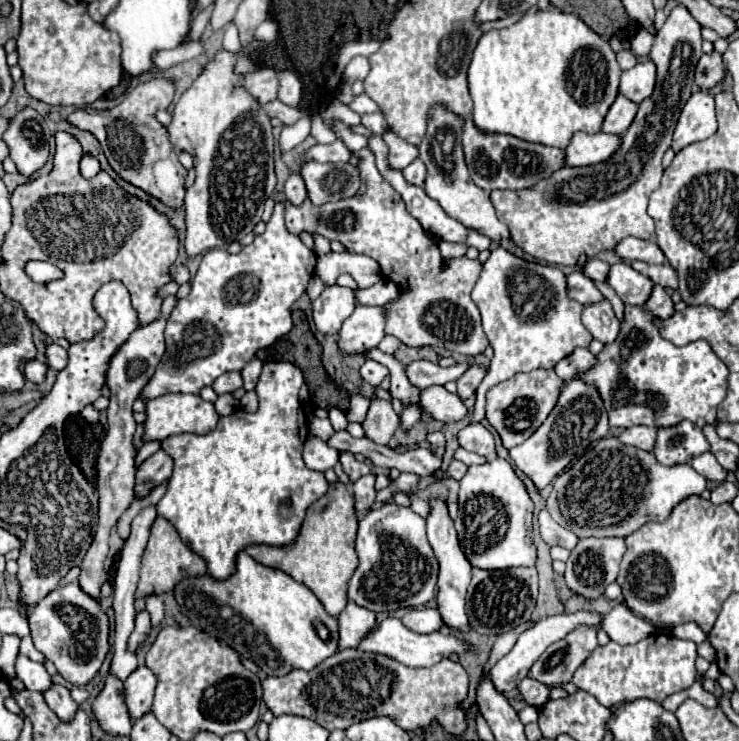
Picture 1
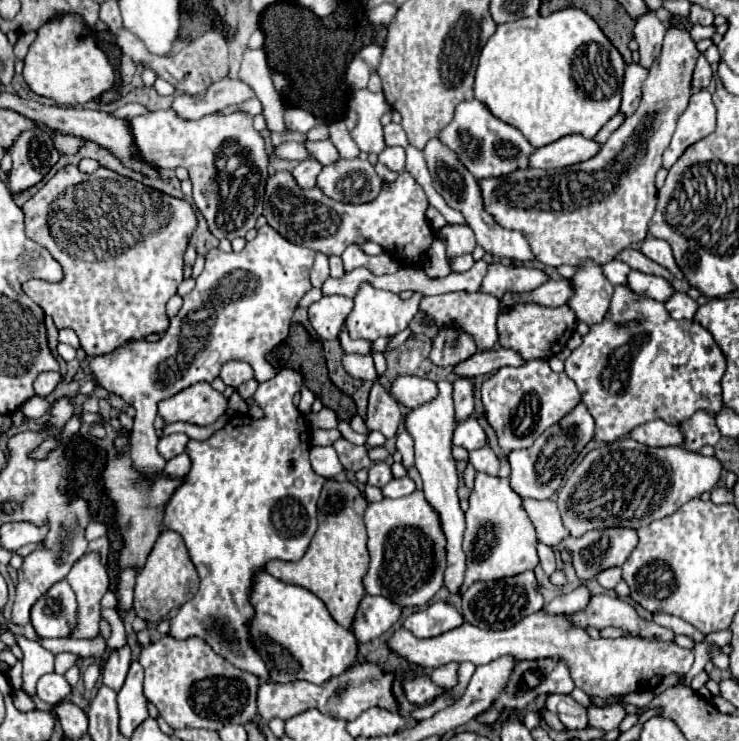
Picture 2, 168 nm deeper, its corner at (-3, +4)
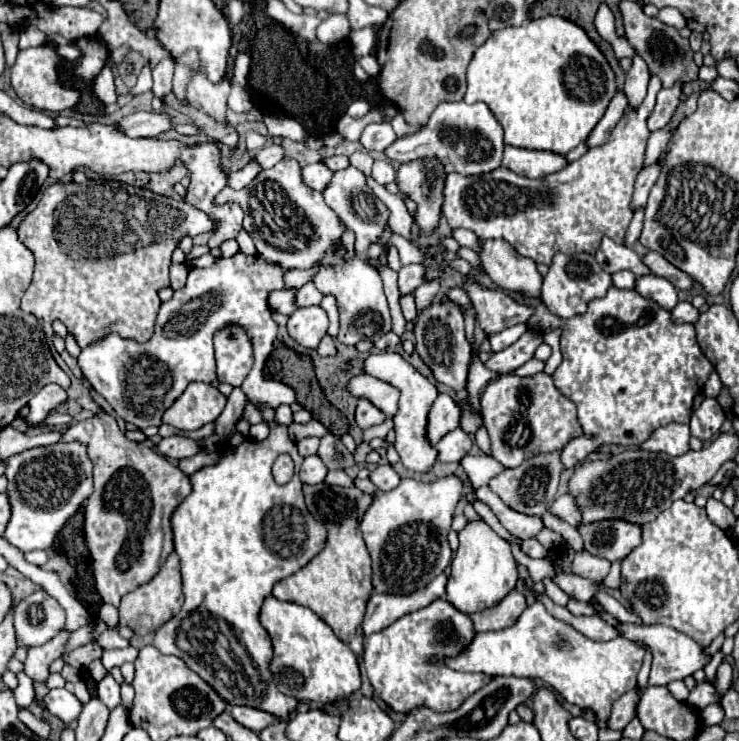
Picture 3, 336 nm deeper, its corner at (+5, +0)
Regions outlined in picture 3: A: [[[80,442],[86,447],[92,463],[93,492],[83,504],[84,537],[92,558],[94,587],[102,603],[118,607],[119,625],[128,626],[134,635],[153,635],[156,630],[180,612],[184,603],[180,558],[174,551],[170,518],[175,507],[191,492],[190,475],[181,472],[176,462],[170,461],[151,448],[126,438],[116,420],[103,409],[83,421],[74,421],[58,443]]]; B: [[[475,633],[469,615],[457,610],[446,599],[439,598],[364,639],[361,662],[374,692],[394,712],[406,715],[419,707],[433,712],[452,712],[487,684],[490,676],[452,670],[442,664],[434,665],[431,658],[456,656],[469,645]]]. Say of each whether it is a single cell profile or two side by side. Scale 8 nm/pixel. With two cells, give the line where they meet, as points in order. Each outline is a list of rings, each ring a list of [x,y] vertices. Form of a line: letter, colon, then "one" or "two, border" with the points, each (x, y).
A: two, border (173, 551), (164, 559), (159, 569), (147, 582), (128, 591), (121, 597), (118, 607)
B: one

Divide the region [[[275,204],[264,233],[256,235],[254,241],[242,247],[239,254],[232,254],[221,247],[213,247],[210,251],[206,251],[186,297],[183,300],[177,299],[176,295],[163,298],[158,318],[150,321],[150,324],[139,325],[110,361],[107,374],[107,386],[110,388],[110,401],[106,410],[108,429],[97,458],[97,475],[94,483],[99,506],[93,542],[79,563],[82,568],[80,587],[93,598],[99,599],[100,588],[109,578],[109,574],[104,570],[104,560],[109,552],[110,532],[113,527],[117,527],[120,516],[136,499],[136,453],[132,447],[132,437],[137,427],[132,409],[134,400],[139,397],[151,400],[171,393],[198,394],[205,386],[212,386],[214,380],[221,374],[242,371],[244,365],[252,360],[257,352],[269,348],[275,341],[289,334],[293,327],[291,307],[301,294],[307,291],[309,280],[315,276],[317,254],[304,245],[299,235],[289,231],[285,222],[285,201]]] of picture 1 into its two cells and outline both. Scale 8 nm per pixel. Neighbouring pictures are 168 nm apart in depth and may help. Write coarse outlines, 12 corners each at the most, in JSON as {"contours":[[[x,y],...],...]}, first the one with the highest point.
{"contours":[[[275,204],[204,253],[143,400],[198,394],[289,334],[317,254]],[[176,295],[110,361],[93,542],[79,565],[99,599],[108,538],[135,501],[133,404],[166,351]]]}

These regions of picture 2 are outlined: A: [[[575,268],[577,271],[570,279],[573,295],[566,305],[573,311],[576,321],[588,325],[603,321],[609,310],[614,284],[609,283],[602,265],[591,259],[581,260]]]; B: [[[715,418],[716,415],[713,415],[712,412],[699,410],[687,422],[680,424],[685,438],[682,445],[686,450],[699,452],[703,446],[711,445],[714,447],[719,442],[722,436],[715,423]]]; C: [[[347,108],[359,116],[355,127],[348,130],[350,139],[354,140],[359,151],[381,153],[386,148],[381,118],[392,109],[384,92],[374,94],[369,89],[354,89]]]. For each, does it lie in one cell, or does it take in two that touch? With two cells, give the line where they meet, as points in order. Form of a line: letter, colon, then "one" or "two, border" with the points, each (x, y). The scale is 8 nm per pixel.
A: one
B: one
C: one

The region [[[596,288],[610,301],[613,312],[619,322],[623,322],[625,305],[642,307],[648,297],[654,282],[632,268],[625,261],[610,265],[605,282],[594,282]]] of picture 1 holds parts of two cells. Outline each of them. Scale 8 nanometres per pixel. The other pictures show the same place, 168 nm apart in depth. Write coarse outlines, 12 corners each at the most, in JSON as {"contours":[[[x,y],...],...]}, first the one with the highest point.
{"contours":[[[625,261],[610,265],[605,282],[625,305],[640,307],[655,286]],[[594,282],[610,301],[619,322],[625,316],[625,303],[606,282]]]}

